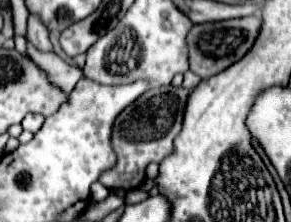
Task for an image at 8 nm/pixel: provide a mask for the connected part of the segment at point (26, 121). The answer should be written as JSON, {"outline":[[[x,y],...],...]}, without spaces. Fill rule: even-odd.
{"outline":[[[27,114],[27,116],[23,118],[21,124],[23,124],[25,130],[29,130],[29,132],[37,132],[37,130],[43,126],[43,120],[45,120],[45,118],[43,118],[41,114]]]}

